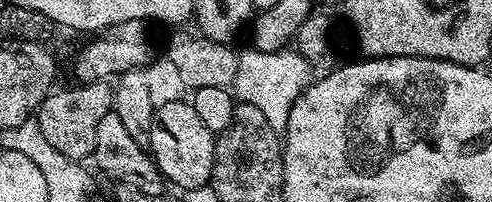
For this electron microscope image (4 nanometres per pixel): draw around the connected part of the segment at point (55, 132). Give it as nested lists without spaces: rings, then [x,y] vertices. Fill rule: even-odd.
[[[92,81],[89,85],[73,83],[70,89],[54,88],[35,110],[35,120],[43,139],[62,155],[81,163],[95,147],[95,127],[104,113],[113,107],[113,91],[105,81]]]

